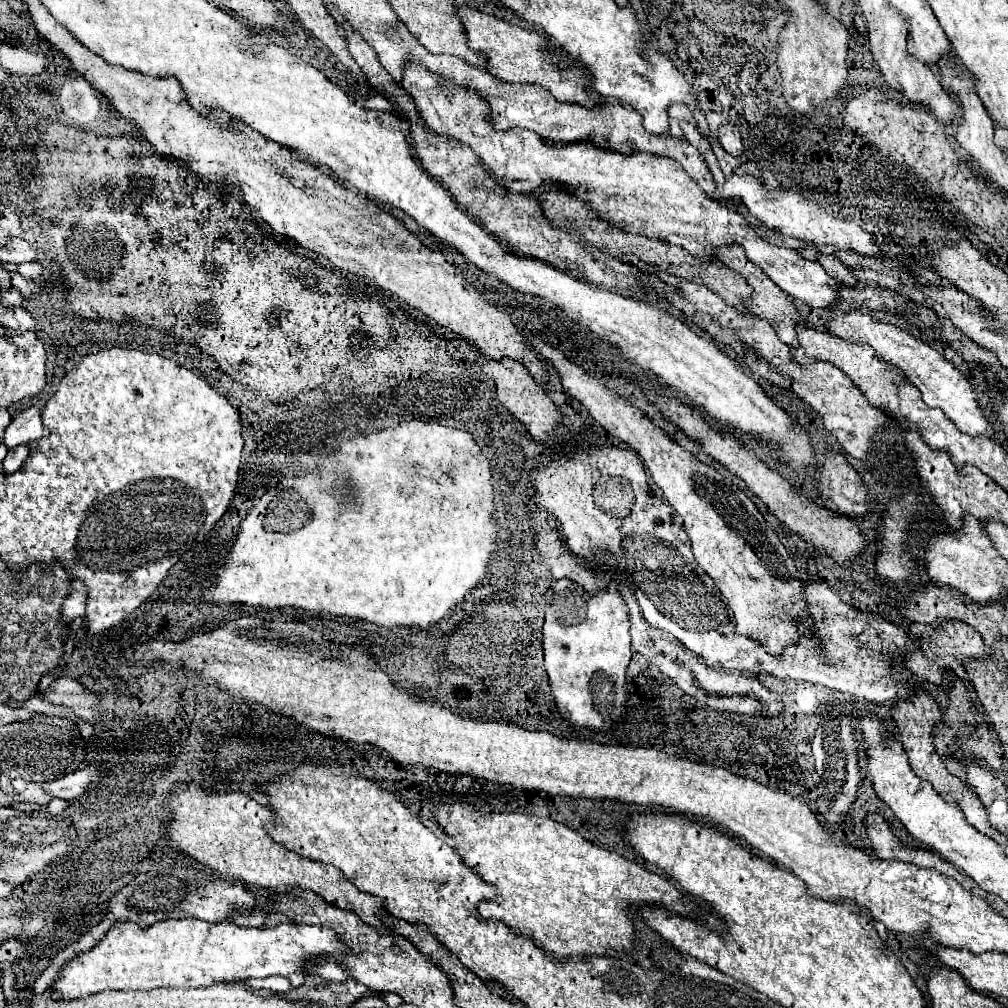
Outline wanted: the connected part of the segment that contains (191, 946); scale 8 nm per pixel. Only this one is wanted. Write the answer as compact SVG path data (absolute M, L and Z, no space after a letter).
M195 918L163 920L149 928L139 928L135 922L113 922L105 936L89 950L67 960L59 970L57 980L49 986L51 1000L77 1000L105 990L139 990L149 992L153 988L205 988L219 982L237 982L247 978L267 976L291 976L295 970L305 970L307 956L341 956L349 954L349 948L341 944L337 932L325 926L307 924L279 924L277 928L241 928L231 922L209 924Z

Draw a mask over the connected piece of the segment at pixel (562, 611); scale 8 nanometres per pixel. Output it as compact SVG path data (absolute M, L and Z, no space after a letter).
M569 578L555 580L547 592L541 634L543 666L549 674L551 692L561 716L573 726L611 728L625 710L625 670L631 660L629 610L619 592L619 584L611 582L597 594L589 594Z

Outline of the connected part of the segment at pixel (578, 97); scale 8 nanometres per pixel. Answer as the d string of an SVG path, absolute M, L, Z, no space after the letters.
M457 6L457 16L463 22L469 48L481 52L487 58L491 76L507 84L537 84L547 88L561 102L575 102L583 104L585 108L593 108L595 100L589 96L589 90L585 86L585 72L581 70L581 66L571 64L563 54L553 52L543 36L467 6Z

